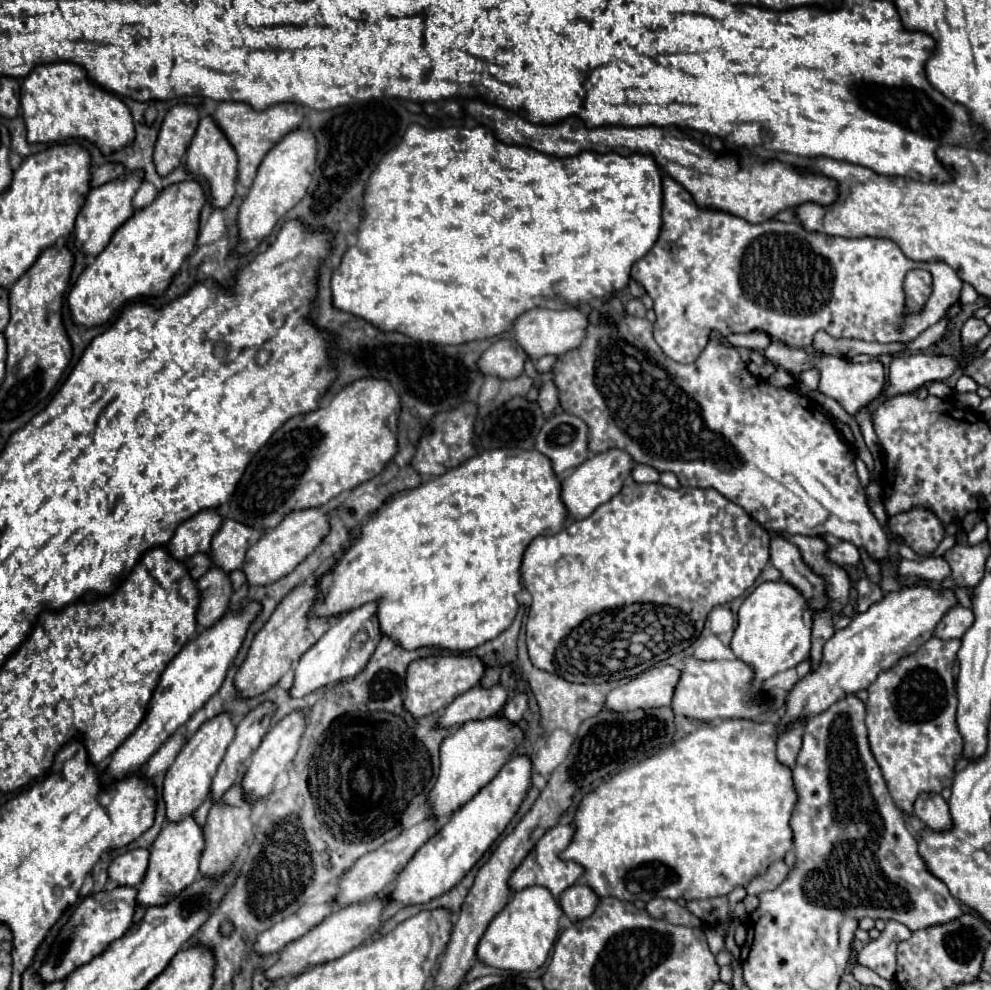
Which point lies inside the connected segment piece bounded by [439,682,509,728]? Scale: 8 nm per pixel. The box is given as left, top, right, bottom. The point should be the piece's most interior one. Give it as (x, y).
(474, 704)

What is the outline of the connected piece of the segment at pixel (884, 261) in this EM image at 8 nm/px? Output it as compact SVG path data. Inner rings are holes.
M663 176L663 228L659 234L659 240L655 242L655 246L647 252L647 256L643 256L639 262L635 262L635 266L631 268L631 278L635 278L639 284L643 284L643 288L647 290L647 294L653 298L655 302L655 342L659 344L659 348L675 362L681 364L689 364L695 362L695 358L703 352L705 344L709 342L709 336L713 330L717 330L721 336L727 336L731 332L737 334L747 334L747 332L765 332L771 336L771 340L779 340L787 346L795 346L795 348L807 348L813 342L815 332L825 330L829 336L833 338L859 338L865 342L881 342L881 344L889 344L889 342L909 342L915 336L919 336L925 328L929 328L931 324L939 322L945 312L959 302L959 294L961 294L961 278L957 276L957 272L947 266L945 262L913 262L909 260L901 248L887 238L833 238L833 236L825 236L819 232L811 232L805 230L799 222L779 222L779 220L767 220L761 224L749 224L747 220L733 216L729 212L723 210L715 210L715 208L699 208L693 200L693 196L679 184L675 182L671 176ZM913 268L925 268L933 274L933 292L929 296L929 300L925 302L925 306L917 312L909 312L907 304L905 304L905 294L903 294L903 278L909 270Z

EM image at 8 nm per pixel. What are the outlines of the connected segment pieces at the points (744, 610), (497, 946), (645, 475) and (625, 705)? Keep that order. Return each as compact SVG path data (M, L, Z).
M785 580L759 584L741 604L731 650L755 668L757 680L767 680L777 672L795 668L809 658L811 648L811 606L795 586Z
M529 886L513 894L511 902L491 920L477 946L477 958L501 970L531 972L543 966L559 934L563 908L559 900L543 886Z
M635 466L633 470L633 480L635 482L657 482L659 480L659 470L653 466Z
M657 666L611 690L605 704L617 712L669 706L675 692L675 682L679 682L679 668Z

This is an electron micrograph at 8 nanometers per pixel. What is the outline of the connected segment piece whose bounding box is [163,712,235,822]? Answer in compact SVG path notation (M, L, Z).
M221 712L211 720L203 722L203 726L187 740L183 750L177 754L175 762L169 766L163 782L163 800L167 804L167 818L171 822L179 822L185 816L193 814L197 806L207 798L217 766L223 760L223 754L227 746L233 742L233 738L235 738L235 724L231 720L231 714Z

